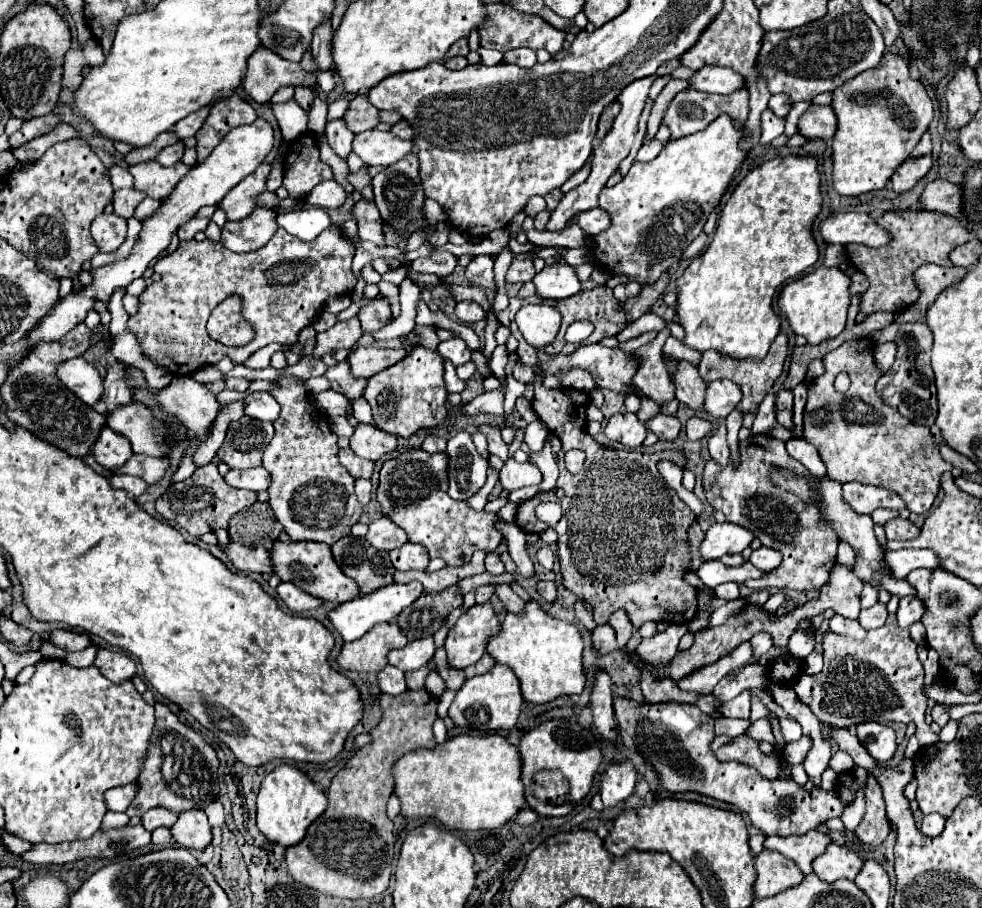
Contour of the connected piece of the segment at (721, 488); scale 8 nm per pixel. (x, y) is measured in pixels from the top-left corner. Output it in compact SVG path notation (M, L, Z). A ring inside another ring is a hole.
M765 434L751 436L745 442L739 442L741 460L739 468L731 464L721 468L713 460L707 462L703 472L703 488L707 502L713 510L721 510L727 516L727 522L749 528L755 538L761 540L763 546L777 548L783 554L783 562L773 572L765 572L759 580L747 580L749 588L789 588L789 590L819 590L827 578L831 568L835 566L837 556L837 534L825 526L819 518L819 510L815 506L803 504L793 494L775 488L769 482L769 472L773 464L799 464L793 460L783 440L769 438Z

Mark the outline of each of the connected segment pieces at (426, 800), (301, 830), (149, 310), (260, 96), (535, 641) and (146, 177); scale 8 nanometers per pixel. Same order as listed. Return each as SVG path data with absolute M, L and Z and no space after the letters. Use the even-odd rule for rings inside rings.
M459 734L431 750L421 748L401 756L397 764L393 764L393 794L401 802L403 818L435 818L451 830L493 830L511 820L525 804L519 770L521 758L517 746L511 746L501 734Z
M281 764L273 772L269 772L261 782L257 794L257 828L263 832L267 840L287 848L303 840L309 824L315 818L319 818L325 812L325 808L327 808L325 792L319 790L301 770L289 764Z
M329 226L323 230L313 242L301 242L299 238L287 234L283 228L275 232L275 236L259 250L247 252L247 254L235 254L229 252L221 242L213 240L183 240L179 242L179 248L155 262L155 266L161 266L161 280L153 282L143 290L139 296L139 310L137 314L129 316L129 330L135 334L143 354L157 364L159 368L175 374L175 376L187 376L197 372L201 366L217 364L221 358L231 358L233 364L243 364L253 352L259 348L277 342L283 346L297 344L299 332L313 324L315 318L323 312L323 306L329 296L337 294L349 294L355 288L355 276L351 272L351 260L355 254L355 246L351 240L347 240L335 226ZM229 296L241 298L241 314L251 324L255 336L245 346L221 346L217 340L213 340L207 330L207 318L213 312L217 304L221 304Z
M259 48L253 56L249 56L243 88L255 102L269 102L275 90L287 84L311 86L315 84L315 76L303 72L301 64L283 60L267 48Z
M537 600L525 602L525 612L505 612L501 632L489 636L487 654L495 662L509 666L521 684L523 700L531 704L545 704L565 694L579 694L585 686L583 664L581 664L583 640L575 624L551 618Z
M149 160L143 164L129 166L129 172L135 178L133 188L137 188L139 192L145 192L151 198L161 200L161 196L167 196L177 186L177 180L181 180L181 176L185 176L185 172L189 172L189 166L177 162L169 168L165 168L165 166L157 164L155 160Z

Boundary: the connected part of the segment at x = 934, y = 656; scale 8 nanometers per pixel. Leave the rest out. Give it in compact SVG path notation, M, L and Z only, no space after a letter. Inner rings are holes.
M928 648L927 660L923 663L925 670L925 683L932 684L934 679L941 673L939 665L939 655L933 648Z

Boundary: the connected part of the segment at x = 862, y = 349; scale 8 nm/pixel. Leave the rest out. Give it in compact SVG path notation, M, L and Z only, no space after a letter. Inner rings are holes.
M861 338L843 342L825 354L825 372L809 384L809 398L803 412L803 438L817 448L831 480L889 488L901 496L911 512L925 514L937 498L941 474L953 466L941 458L927 426L915 426L877 396L875 382L881 372L873 366L871 352L873 342ZM839 372L847 372L851 378L847 392L837 392L833 386Z

